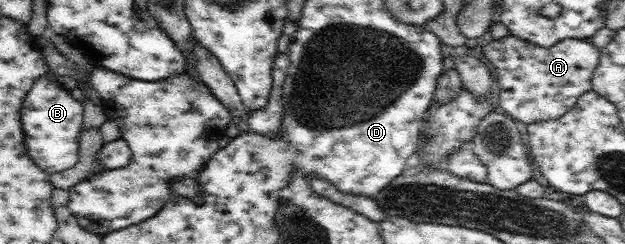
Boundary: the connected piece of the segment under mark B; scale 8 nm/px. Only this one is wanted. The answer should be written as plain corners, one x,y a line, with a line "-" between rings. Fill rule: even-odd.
47,71
41,77
35,79
35,83
31,87
31,91
27,94
21,108
21,123
23,123
23,135
25,135
25,149
29,153
29,157
37,164
41,170
53,173
63,172
64,170
73,168
80,156
79,140
81,132
83,132
83,106
71,94
70,90
65,89
59,80
58,75

